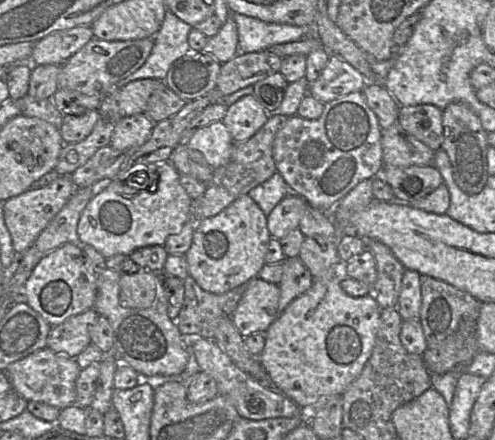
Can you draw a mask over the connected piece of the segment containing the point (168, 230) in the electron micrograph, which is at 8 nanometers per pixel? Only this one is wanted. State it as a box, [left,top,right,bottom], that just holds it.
[78,161,193,258]

